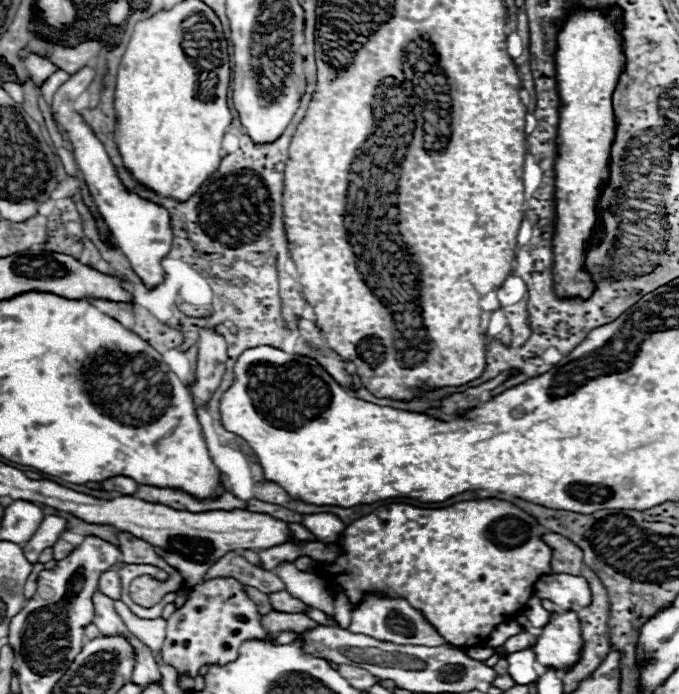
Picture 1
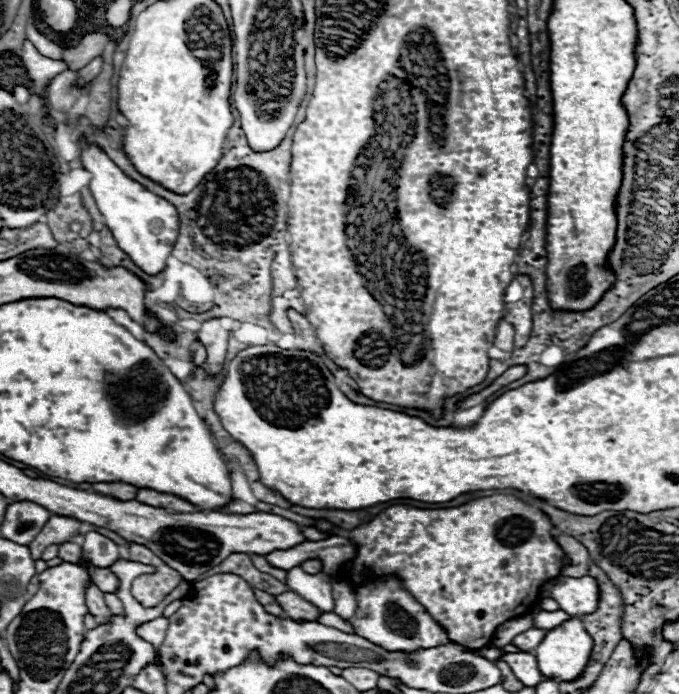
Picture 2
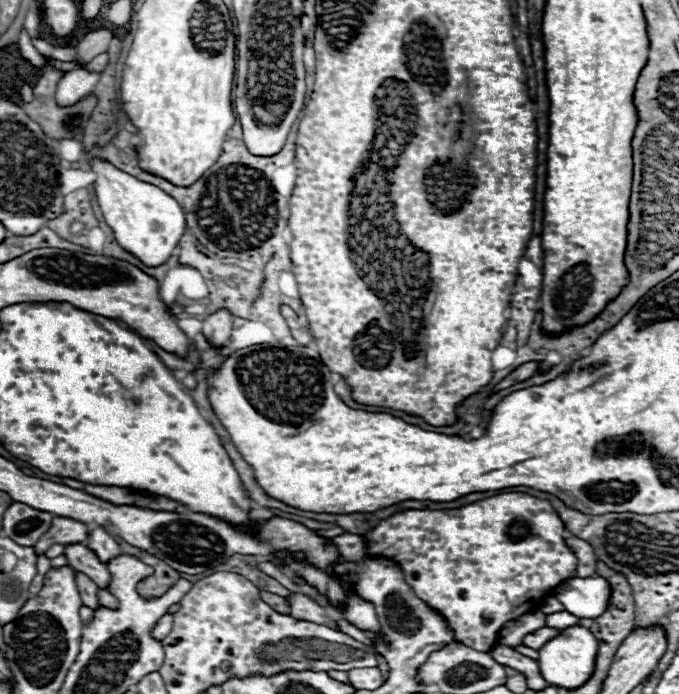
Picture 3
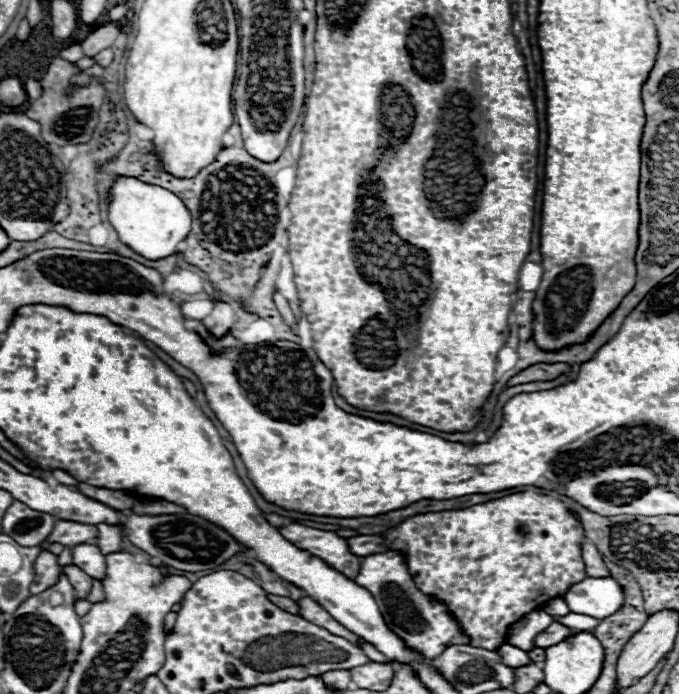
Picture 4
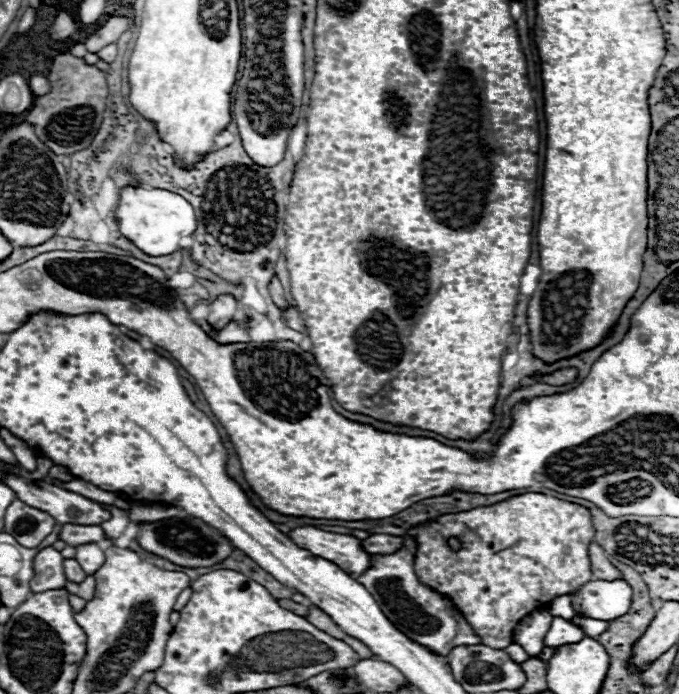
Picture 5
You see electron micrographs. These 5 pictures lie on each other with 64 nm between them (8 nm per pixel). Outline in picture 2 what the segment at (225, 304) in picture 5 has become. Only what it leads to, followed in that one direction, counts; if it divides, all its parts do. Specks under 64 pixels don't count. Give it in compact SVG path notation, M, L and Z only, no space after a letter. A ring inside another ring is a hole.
M210 318L202 324L200 332L198 332L198 338L200 342L206 346L208 350L208 358L212 358L210 362L204 364L206 370L210 372L220 372L222 366L224 366L224 360L226 360L226 346L228 346L228 330L224 330L220 326L220 318Z

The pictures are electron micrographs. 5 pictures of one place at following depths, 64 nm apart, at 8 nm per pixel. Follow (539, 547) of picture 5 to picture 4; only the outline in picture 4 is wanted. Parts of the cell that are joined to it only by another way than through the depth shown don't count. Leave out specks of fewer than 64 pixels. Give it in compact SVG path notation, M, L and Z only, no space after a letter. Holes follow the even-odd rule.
M520 492L470 506L466 510L444 510L414 516L388 530L384 536L390 550L404 552L416 586L424 594L446 604L454 618L462 624L464 632L472 638L470 644L486 650L498 650L506 644L510 624L518 622L524 614L540 608L556 596L562 596L574 584L588 578L582 560L584 528L578 514L566 508L564 502L544 494Z

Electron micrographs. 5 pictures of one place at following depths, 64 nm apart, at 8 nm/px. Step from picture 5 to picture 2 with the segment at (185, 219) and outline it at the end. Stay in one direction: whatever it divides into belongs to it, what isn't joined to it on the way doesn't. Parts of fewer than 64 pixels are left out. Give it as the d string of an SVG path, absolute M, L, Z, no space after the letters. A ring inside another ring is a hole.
M90 144L82 150L82 166L92 174L90 192L98 204L100 214L106 220L106 226L112 230L114 240L118 242L120 250L124 250L134 264L138 264L146 274L156 274L164 270L166 258L172 254L180 216L174 204L162 200L158 194L150 192L136 180L128 178L98 146Z

